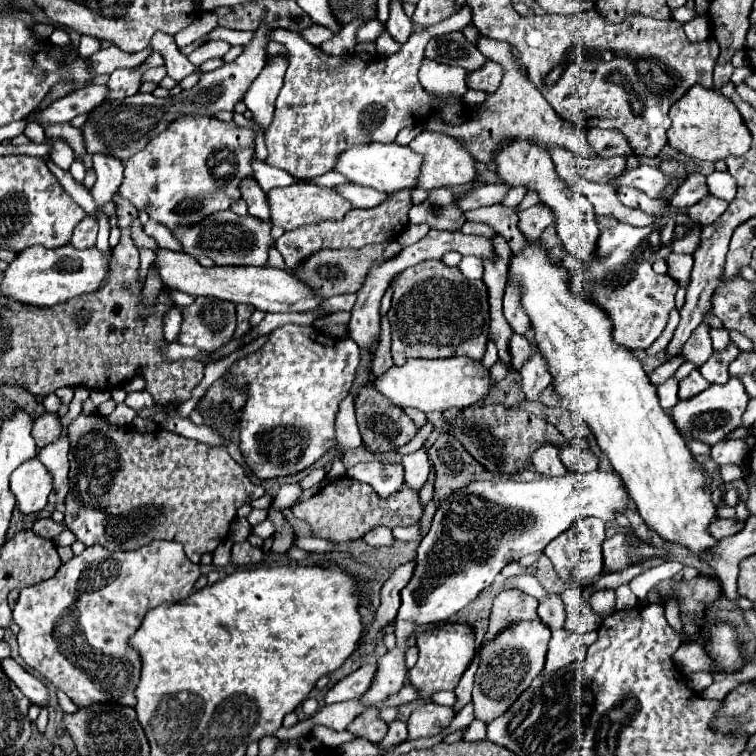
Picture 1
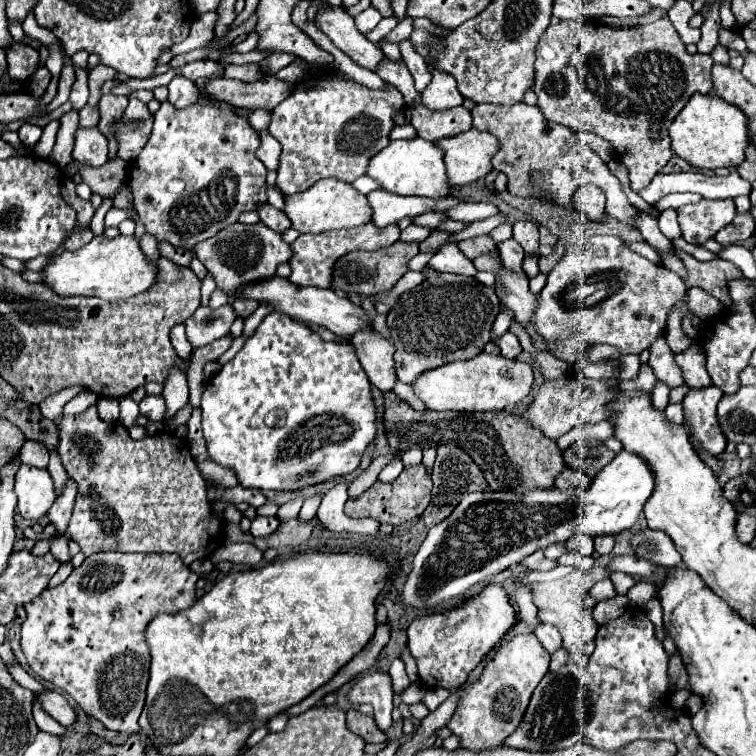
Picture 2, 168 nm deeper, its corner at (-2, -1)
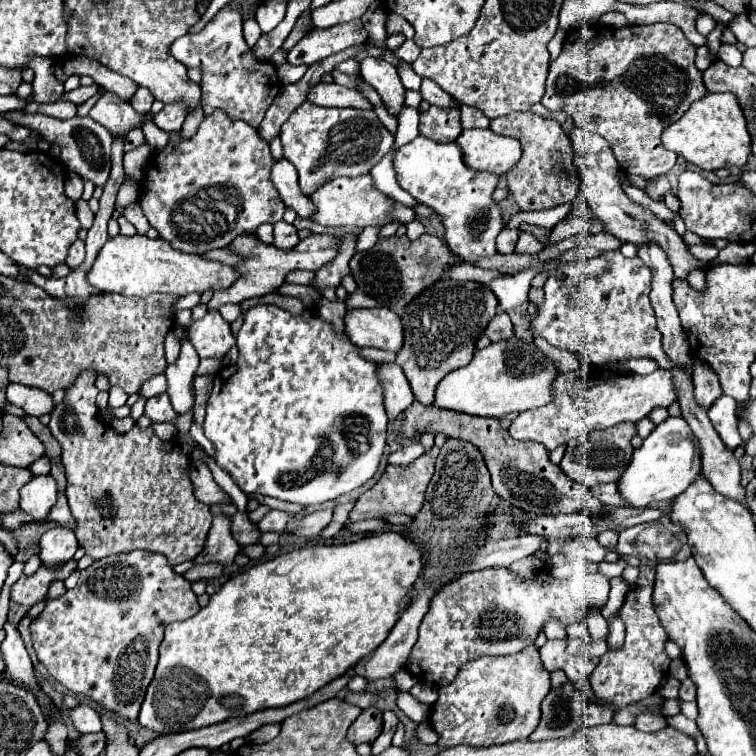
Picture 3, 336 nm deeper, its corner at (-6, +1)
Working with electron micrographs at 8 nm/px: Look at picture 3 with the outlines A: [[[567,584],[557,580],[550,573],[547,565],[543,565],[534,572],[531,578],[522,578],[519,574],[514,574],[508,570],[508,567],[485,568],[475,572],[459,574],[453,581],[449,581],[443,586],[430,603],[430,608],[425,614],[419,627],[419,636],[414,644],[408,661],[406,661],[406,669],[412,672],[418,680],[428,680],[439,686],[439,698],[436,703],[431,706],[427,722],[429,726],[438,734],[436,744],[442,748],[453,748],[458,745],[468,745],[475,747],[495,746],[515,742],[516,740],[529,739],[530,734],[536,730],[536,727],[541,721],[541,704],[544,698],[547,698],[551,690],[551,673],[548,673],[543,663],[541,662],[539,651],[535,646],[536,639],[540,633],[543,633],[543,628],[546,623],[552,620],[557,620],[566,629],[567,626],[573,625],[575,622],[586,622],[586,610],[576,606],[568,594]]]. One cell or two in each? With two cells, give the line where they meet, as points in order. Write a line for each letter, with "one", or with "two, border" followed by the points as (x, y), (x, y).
A: two, border (534, 645), (527, 645), (518, 653), (476, 657), (468, 661), (449, 683), (439, 687)

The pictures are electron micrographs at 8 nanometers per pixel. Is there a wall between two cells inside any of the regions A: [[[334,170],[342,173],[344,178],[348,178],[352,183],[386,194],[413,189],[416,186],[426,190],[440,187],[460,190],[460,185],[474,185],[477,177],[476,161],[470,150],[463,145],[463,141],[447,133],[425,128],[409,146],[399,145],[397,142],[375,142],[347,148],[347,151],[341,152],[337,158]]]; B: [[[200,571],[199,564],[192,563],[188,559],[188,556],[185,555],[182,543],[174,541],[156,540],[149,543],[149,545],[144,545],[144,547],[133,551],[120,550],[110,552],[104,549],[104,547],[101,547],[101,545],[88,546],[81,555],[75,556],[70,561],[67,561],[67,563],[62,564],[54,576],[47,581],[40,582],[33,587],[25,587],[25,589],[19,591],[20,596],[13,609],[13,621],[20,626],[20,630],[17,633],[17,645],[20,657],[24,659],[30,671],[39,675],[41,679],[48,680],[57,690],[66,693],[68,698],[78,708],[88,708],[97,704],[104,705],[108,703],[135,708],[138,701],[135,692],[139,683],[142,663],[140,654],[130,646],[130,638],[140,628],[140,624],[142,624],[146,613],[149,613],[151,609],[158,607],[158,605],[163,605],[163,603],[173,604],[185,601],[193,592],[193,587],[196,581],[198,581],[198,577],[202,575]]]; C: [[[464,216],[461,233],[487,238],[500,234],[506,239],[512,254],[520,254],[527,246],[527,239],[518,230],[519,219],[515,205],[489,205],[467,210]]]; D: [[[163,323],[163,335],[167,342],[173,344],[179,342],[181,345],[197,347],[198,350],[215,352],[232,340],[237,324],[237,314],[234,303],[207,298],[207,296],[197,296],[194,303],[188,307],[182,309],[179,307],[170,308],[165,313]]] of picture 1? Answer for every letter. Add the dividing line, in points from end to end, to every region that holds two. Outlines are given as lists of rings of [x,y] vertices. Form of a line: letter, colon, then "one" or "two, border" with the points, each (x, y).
A: two, border (408, 146), (422, 156), (417, 185)
B: one
C: two, border (465, 221), (485, 222), (498, 233)
D: two, border (181, 309), (182, 320), (178, 330), (179, 341)

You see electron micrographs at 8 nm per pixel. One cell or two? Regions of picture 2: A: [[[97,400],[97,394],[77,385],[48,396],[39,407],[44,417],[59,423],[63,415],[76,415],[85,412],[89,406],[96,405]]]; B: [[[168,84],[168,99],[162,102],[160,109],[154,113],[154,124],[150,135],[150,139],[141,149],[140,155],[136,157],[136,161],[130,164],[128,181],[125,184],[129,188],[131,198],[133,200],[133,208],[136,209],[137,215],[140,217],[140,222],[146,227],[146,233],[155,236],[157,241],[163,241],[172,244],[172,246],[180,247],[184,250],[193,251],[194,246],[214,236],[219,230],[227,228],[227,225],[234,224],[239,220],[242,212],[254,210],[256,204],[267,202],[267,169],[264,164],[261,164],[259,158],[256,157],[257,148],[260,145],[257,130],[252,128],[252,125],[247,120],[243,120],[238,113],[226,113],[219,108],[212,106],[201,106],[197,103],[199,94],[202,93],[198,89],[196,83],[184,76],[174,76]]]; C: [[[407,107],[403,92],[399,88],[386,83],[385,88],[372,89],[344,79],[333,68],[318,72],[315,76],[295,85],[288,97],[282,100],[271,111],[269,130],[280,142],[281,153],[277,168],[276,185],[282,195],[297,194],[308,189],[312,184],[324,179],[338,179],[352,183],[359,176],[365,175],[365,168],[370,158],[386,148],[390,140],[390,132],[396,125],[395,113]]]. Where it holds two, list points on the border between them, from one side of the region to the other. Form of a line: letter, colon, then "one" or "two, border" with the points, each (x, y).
A: two, border (85, 389), (79, 391), (63, 406), (63, 414)
B: two, border (167, 102), (179, 108), (196, 103)
C: one

